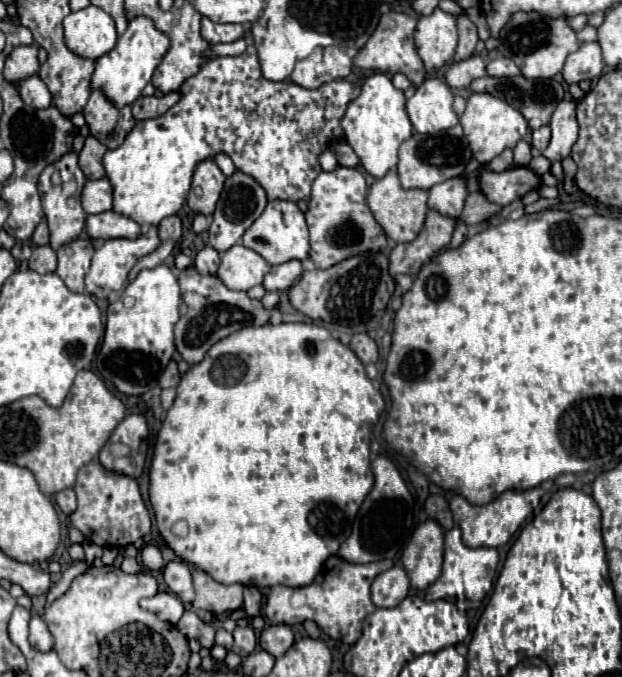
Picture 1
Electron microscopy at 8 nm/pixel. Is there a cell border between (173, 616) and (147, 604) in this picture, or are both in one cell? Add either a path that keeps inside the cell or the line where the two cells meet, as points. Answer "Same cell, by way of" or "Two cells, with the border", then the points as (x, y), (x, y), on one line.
Same cell, by way of (167, 598)

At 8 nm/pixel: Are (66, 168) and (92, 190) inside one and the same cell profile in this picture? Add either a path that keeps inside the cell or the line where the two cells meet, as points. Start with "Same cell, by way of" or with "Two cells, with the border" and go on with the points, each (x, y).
Two cells, with the border (88, 180), (85, 181), (85, 185), (83, 185), (83, 190), (81, 191), (80, 196), (81, 205), (83, 206), (85, 213), (88, 214)

